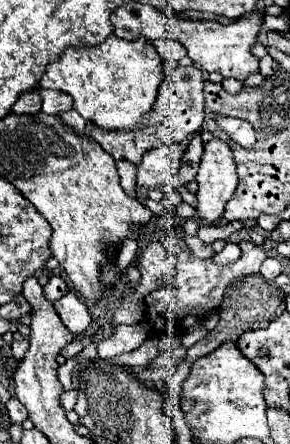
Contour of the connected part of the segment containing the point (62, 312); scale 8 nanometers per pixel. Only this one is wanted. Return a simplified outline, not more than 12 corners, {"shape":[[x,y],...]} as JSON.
{"shape":[[73,292],[55,302],[59,318],[73,334],[91,324],[87,306]]}

